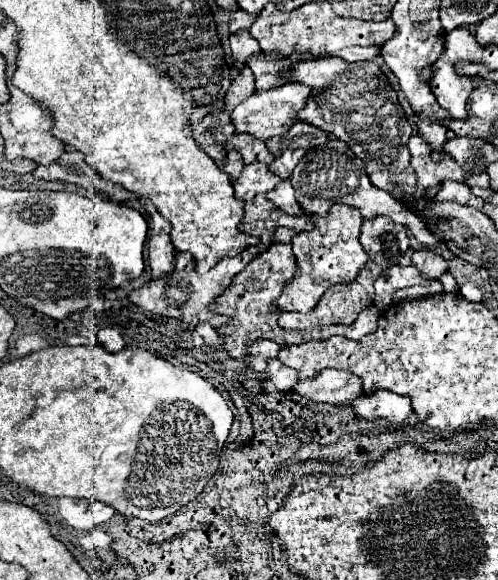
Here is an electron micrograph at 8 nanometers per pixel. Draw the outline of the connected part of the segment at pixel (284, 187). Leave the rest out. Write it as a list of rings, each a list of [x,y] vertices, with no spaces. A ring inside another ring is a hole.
[[[284,181],[284,183],[280,183],[278,187],[274,187],[274,189],[270,191],[268,199],[272,199],[272,201],[274,201],[282,211],[286,211],[286,213],[294,213],[294,215],[300,213],[300,205],[296,203],[294,189],[292,189],[290,181]]]

